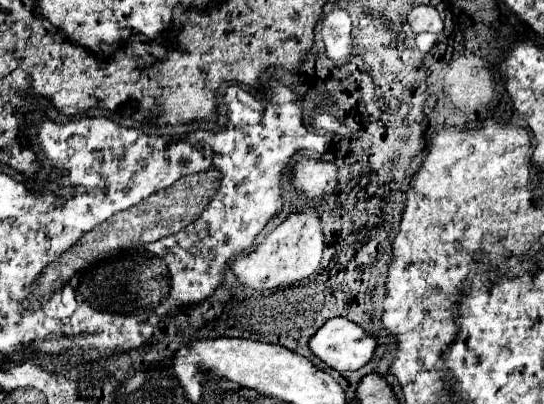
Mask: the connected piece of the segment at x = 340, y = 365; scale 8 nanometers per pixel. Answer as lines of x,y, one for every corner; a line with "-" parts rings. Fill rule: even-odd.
346,317
328,319
310,339
310,349
336,371
358,371
378,347
378,341

